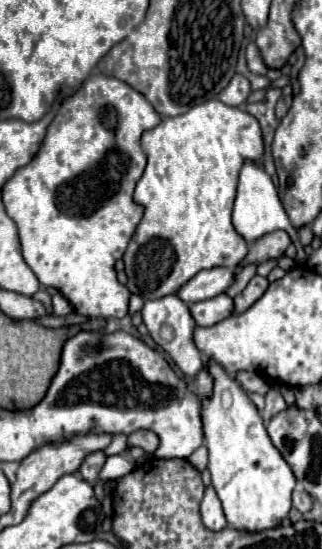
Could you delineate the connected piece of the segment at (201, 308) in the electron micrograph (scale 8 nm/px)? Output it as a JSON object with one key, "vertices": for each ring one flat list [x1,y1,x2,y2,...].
{"vertices":[[221,293,213,299,189,305,189,311,191,311,191,317,195,319,197,325,209,327,209,325,215,325,231,315,231,303,233,303,233,299]]}

